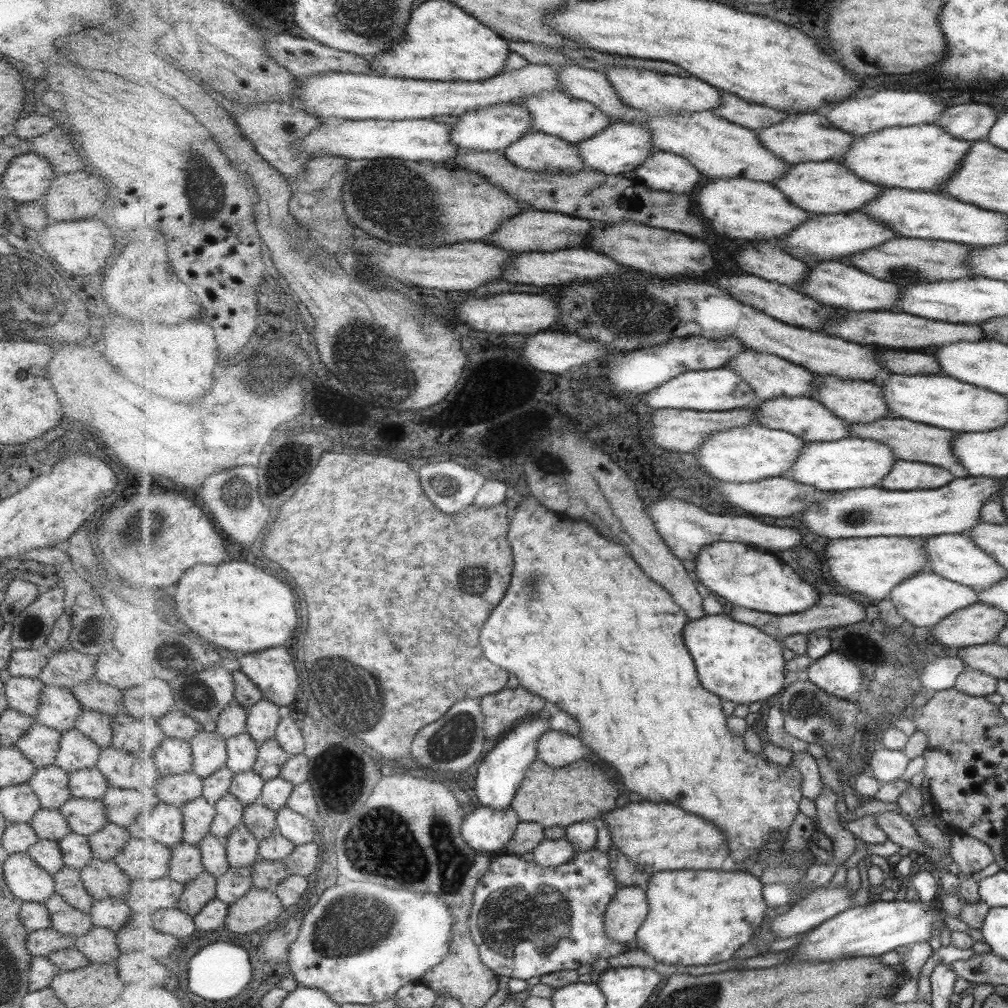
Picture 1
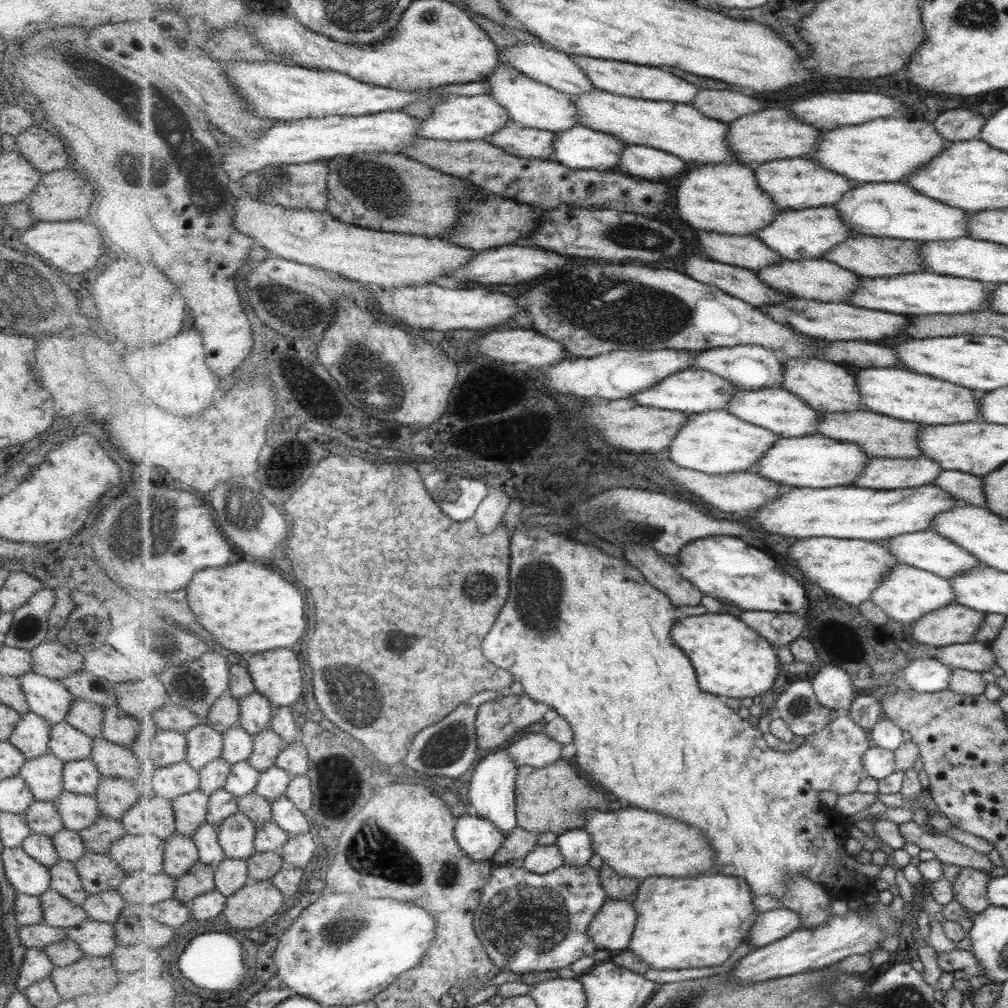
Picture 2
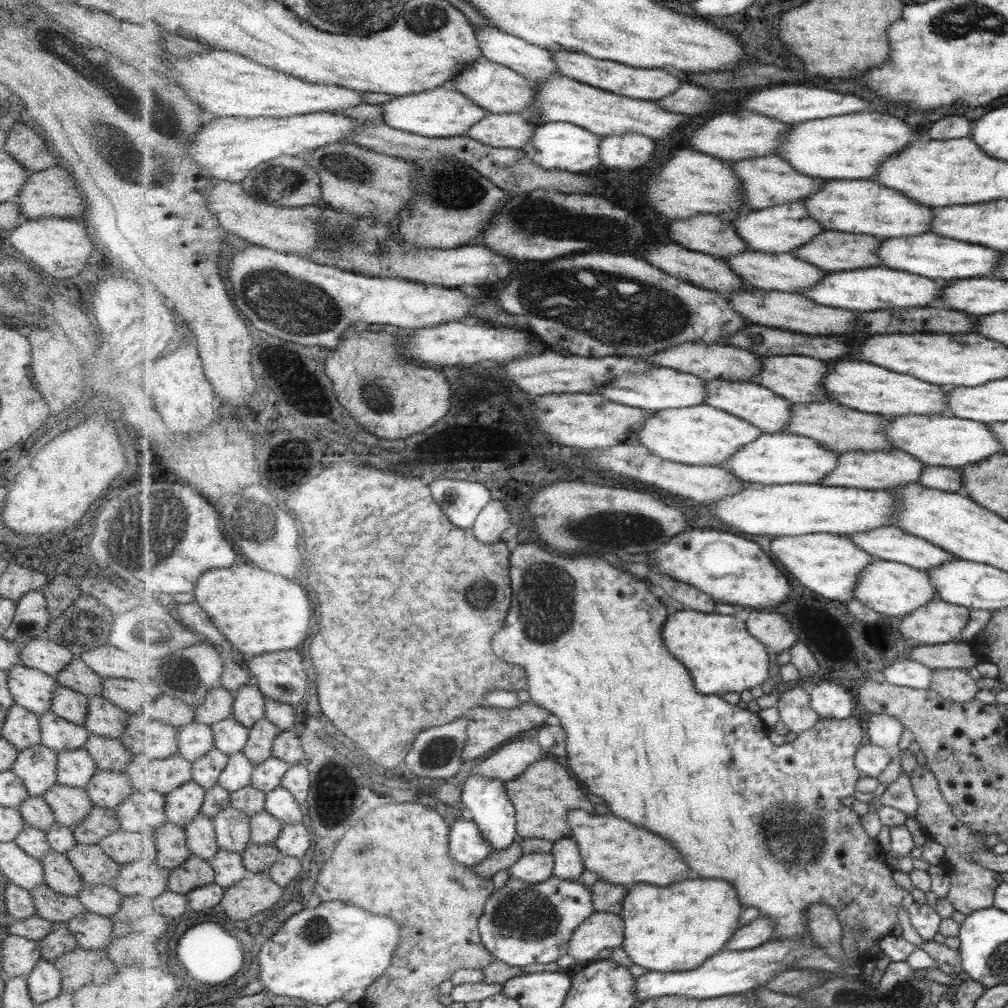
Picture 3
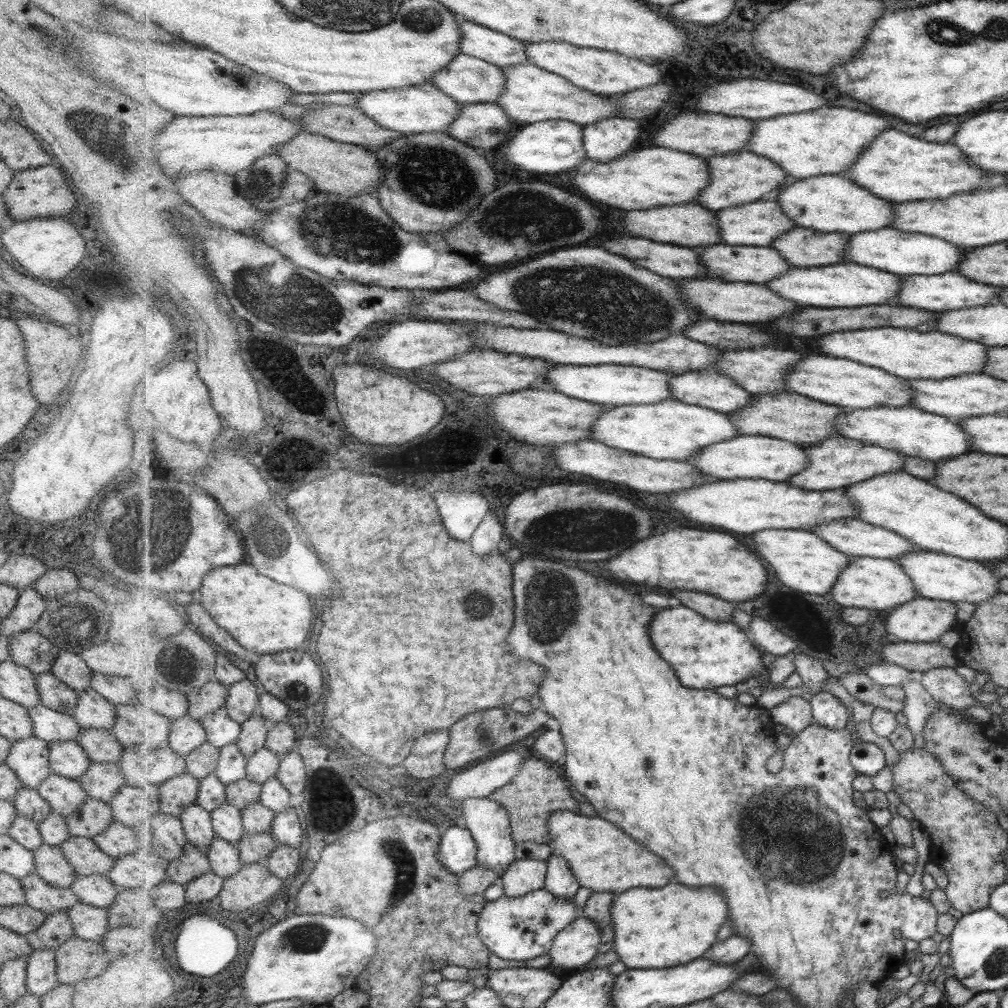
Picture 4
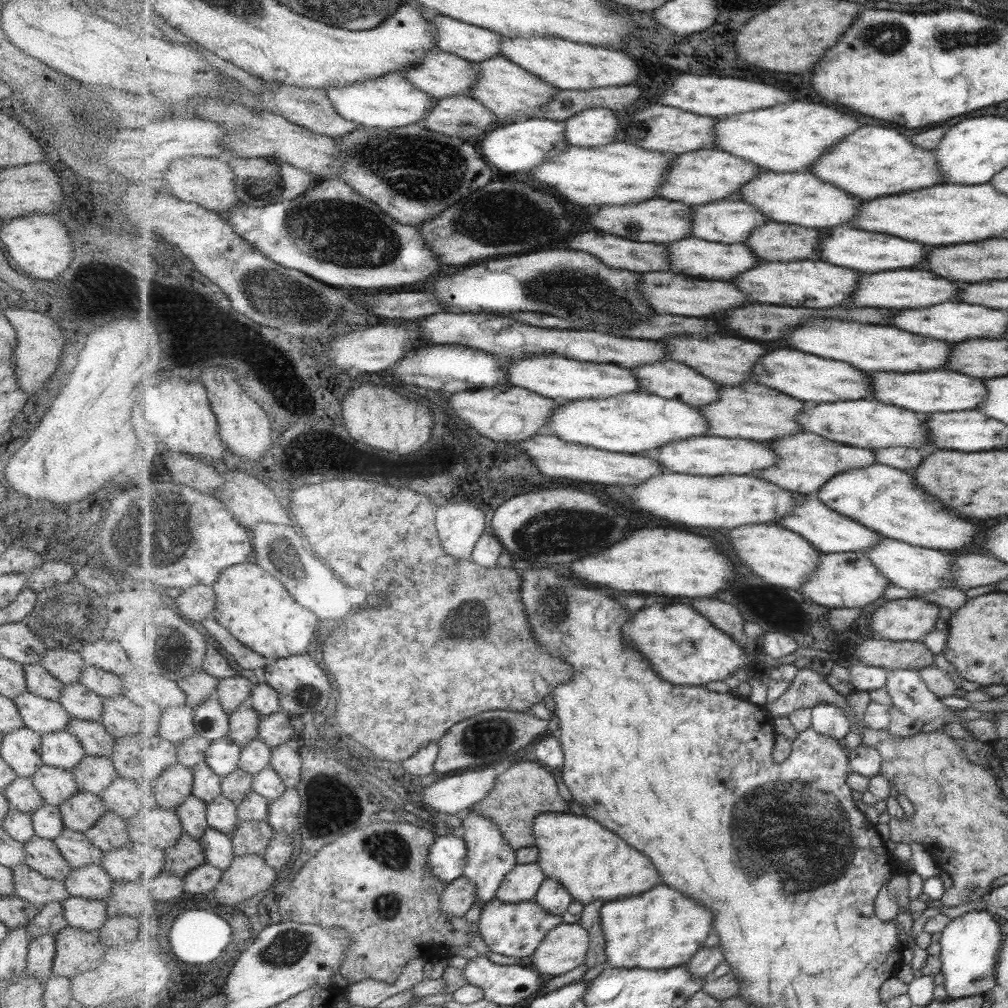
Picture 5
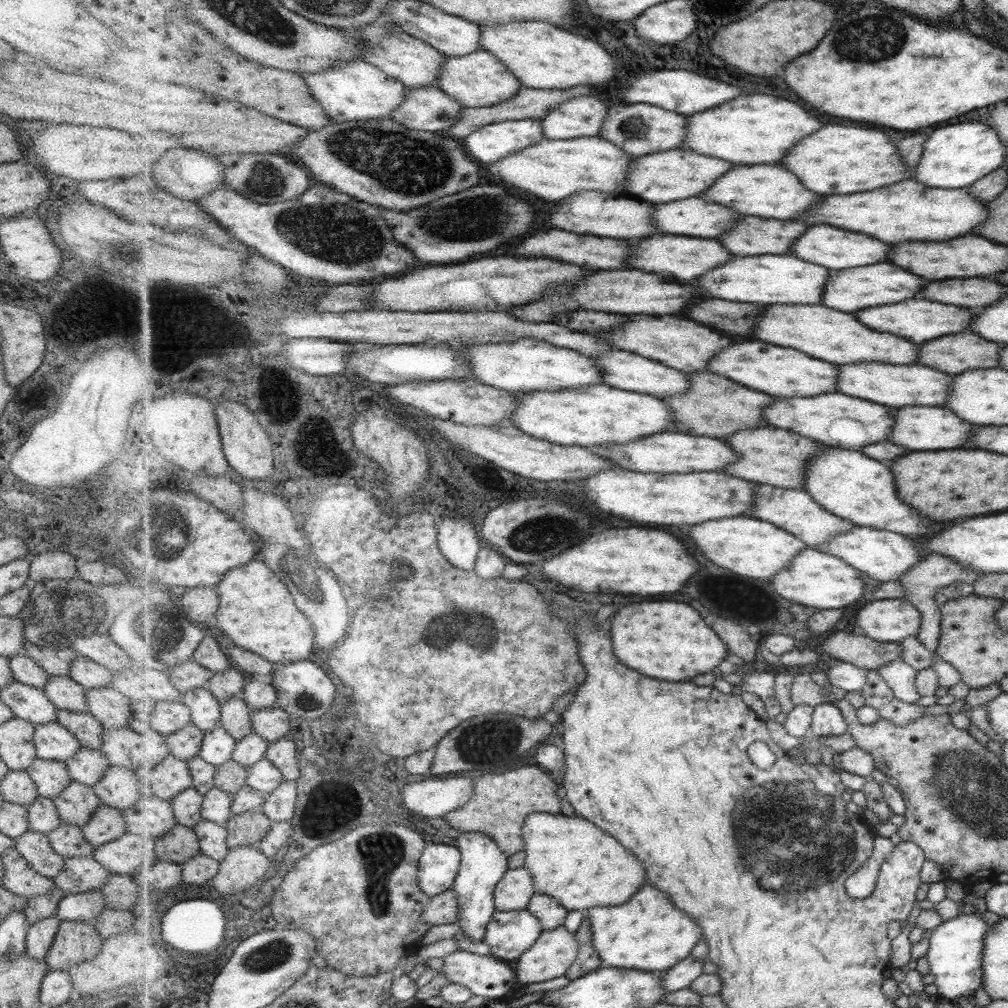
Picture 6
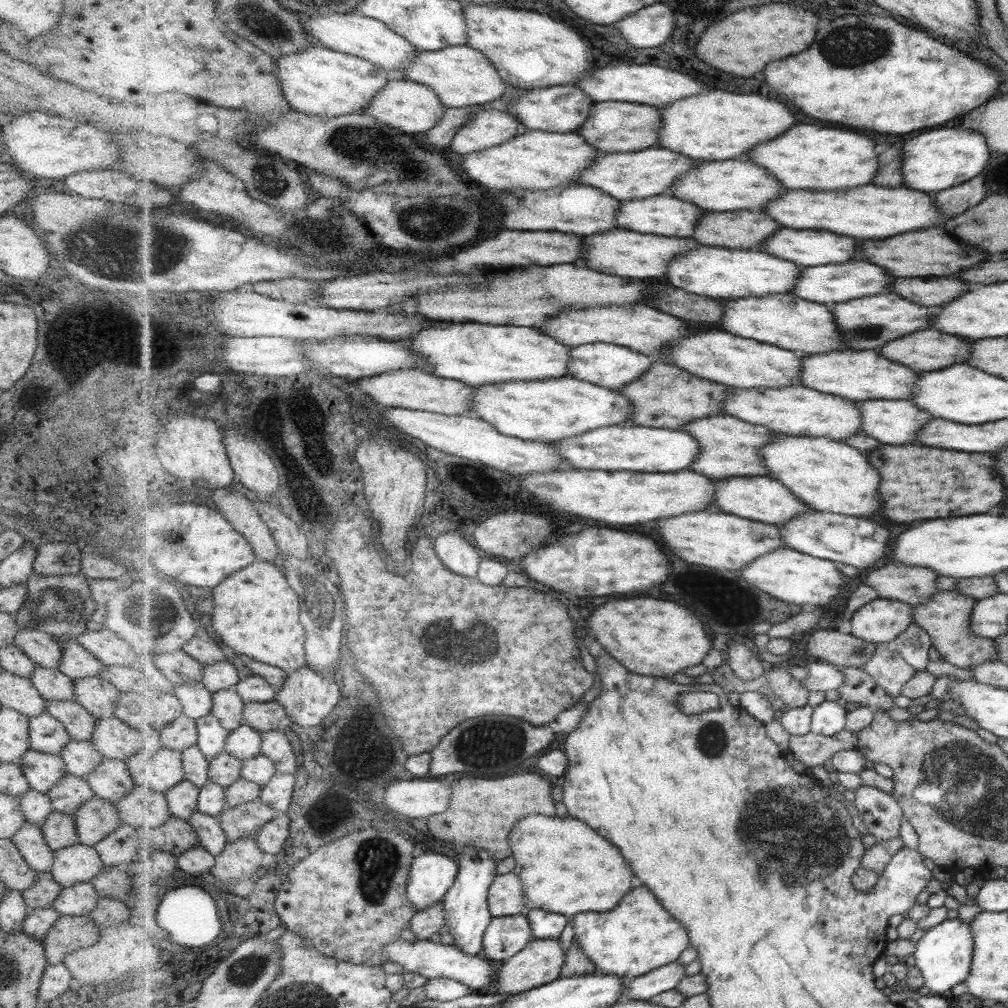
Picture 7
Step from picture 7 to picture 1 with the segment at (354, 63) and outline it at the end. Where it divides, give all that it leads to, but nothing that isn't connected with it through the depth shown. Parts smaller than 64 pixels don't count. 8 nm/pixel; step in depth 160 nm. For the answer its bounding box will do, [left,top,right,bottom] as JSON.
[452,102,535,153]

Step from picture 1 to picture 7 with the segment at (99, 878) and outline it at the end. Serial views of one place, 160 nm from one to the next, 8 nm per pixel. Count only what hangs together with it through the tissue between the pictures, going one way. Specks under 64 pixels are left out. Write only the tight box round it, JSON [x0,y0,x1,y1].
[40,811,78,850]

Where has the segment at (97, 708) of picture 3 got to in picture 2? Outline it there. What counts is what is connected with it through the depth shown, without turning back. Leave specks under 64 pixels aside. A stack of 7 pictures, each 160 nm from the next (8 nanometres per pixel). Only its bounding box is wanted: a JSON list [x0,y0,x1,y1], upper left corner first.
[101,706,143,748]

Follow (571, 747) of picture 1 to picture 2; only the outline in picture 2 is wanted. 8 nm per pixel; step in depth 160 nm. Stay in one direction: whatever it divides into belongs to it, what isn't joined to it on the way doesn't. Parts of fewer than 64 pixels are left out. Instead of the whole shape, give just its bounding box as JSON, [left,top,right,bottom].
[507,731,563,768]

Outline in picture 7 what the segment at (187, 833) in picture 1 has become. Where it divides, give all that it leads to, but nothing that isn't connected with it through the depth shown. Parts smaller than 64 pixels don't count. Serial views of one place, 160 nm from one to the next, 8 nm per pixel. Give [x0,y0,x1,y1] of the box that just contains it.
[124,746,186,794]

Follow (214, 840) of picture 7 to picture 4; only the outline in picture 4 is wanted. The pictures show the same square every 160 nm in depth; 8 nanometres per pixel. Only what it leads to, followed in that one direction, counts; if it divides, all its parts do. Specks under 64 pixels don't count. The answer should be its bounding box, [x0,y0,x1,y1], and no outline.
[207,837,244,879]

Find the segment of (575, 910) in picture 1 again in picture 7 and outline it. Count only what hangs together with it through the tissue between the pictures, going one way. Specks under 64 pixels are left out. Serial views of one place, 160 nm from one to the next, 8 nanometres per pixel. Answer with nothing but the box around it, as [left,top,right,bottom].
[484,914,535,963]

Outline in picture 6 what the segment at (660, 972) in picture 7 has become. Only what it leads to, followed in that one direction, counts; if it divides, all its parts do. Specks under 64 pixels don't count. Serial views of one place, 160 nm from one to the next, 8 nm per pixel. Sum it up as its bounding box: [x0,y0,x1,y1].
[663,955,708,993]

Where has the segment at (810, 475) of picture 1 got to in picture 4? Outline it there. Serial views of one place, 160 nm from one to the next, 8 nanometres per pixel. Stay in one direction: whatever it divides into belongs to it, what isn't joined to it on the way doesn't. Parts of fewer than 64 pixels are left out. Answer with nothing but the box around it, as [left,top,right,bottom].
[689,435,810,483]

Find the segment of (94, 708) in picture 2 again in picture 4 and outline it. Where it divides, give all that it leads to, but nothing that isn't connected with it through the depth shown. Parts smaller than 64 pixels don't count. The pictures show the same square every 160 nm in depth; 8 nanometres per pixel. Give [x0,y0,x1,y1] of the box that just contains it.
[33,671,77,716]

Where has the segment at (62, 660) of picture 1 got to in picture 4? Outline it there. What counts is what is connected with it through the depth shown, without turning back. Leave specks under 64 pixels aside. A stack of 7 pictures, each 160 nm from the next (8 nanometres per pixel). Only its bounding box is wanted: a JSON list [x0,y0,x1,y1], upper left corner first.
[8,630,60,675]

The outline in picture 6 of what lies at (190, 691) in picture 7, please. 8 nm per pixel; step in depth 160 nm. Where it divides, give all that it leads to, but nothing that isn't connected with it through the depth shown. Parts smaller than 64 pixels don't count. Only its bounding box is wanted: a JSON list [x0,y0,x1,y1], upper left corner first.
[181,688,222,732]

